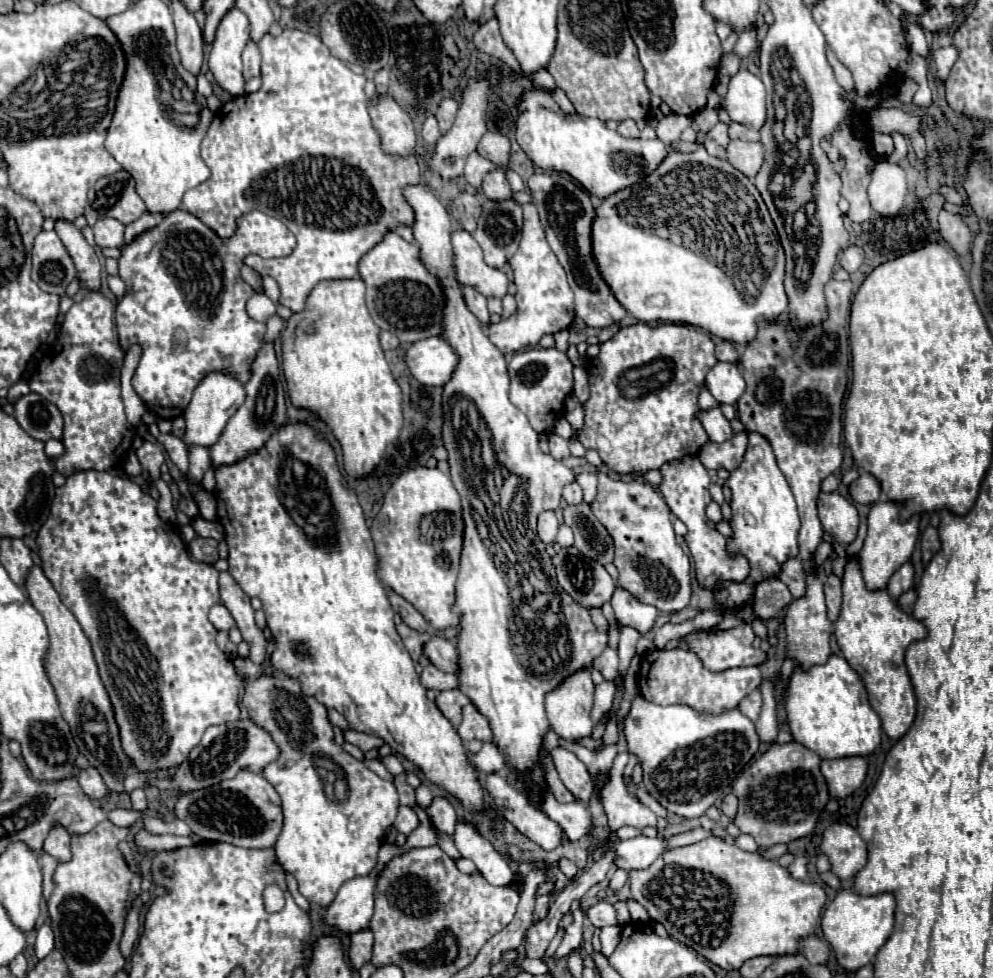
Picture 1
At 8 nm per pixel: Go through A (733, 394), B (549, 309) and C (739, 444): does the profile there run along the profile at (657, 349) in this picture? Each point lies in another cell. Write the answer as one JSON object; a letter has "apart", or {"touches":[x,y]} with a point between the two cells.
{"A":{"touches":[707,373]},"B":"apart","C":{"touches":[701,446]}}

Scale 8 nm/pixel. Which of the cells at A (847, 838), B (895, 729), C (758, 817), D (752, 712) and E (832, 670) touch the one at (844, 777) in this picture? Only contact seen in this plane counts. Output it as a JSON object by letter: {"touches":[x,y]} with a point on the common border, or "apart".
{"A":"apart","B":"apart","C":{"touches":[825,779]},"D":"apart","E":{"touches":[843,757]}}

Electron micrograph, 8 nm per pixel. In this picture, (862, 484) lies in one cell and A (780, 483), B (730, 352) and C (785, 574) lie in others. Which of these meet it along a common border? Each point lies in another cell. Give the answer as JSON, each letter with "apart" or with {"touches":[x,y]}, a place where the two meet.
{"A":"apart","B":"apart","C":"apart"}

